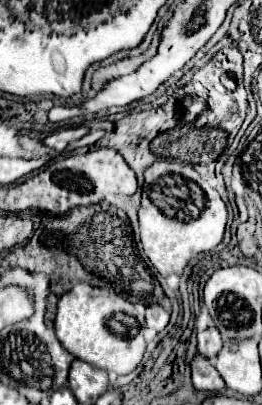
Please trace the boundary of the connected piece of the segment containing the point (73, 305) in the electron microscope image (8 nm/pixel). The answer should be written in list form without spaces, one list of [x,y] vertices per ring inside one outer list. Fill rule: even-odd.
[[[77,283],[69,293],[65,293],[59,299],[55,317],[55,333],[71,355],[105,371],[115,371],[117,375],[127,375],[141,363],[145,353],[143,325],[145,319],[141,309],[113,291],[89,283]]]

